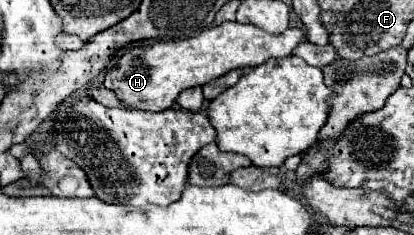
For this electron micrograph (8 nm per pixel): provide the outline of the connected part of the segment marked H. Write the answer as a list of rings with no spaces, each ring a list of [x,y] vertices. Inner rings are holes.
[[[225,22],[221,26],[215,28],[207,28],[199,34],[199,38],[173,39],[173,40],[157,40],[148,46],[127,46],[123,48],[119,54],[119,58],[115,60],[115,66],[107,70],[105,74],[105,86],[109,90],[113,90],[119,100],[123,102],[125,108],[129,110],[149,110],[149,112],[163,112],[167,108],[171,108],[177,100],[177,96],[193,86],[203,86],[223,74],[227,74],[229,70],[235,68],[255,68],[271,58],[285,58],[293,52],[293,48],[297,44],[301,44],[305,38],[303,30],[299,28],[287,28],[285,34],[269,34],[263,32],[261,28],[253,26],[253,24],[239,24],[239,22]]]

